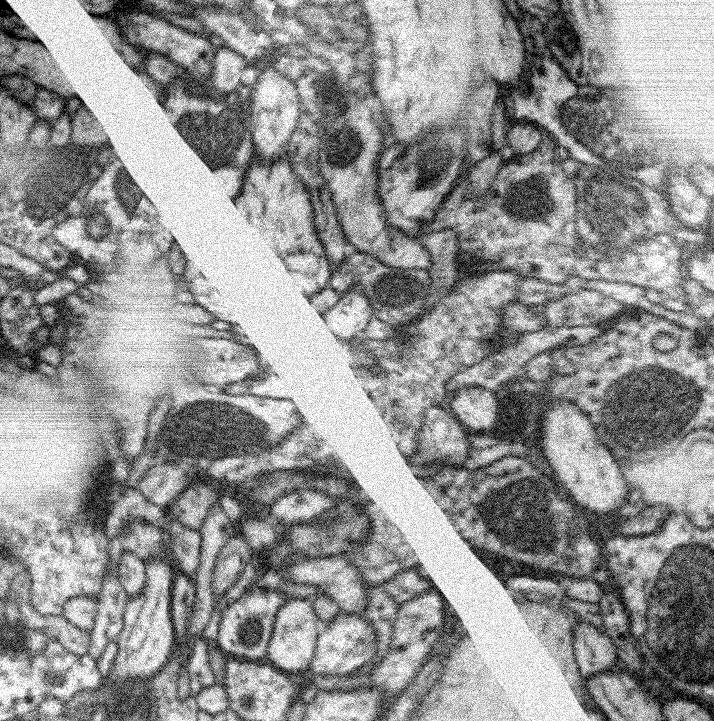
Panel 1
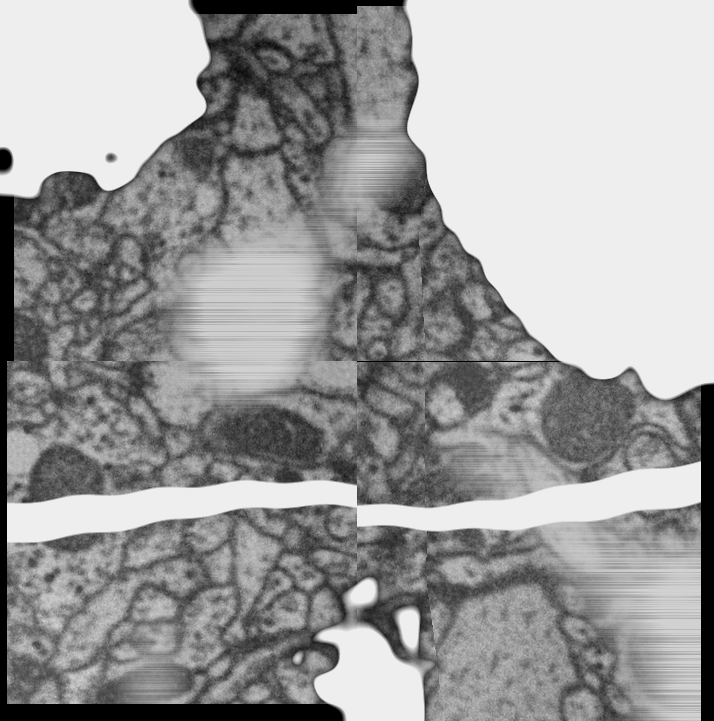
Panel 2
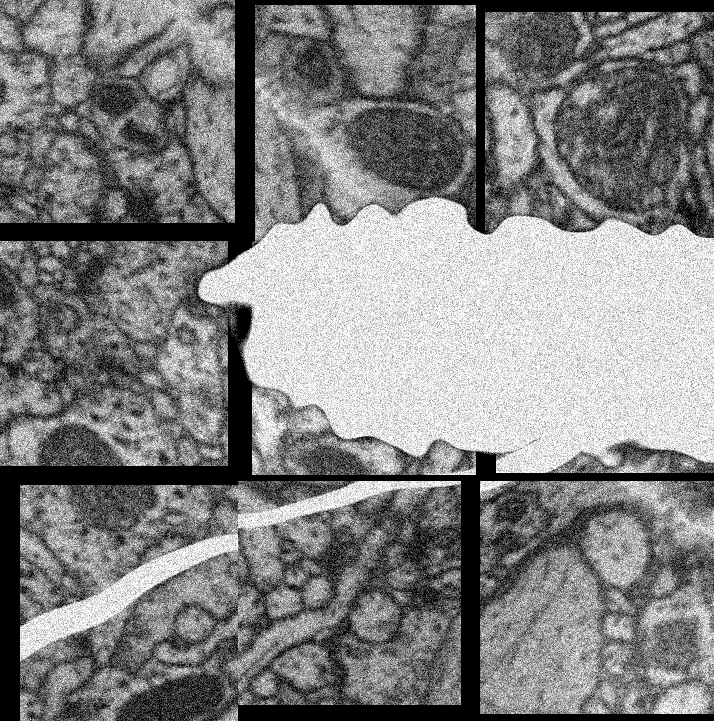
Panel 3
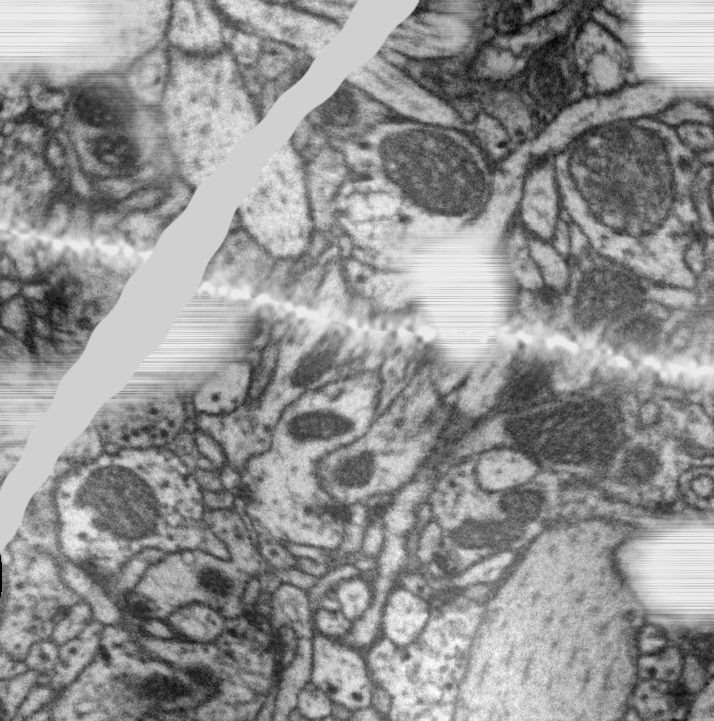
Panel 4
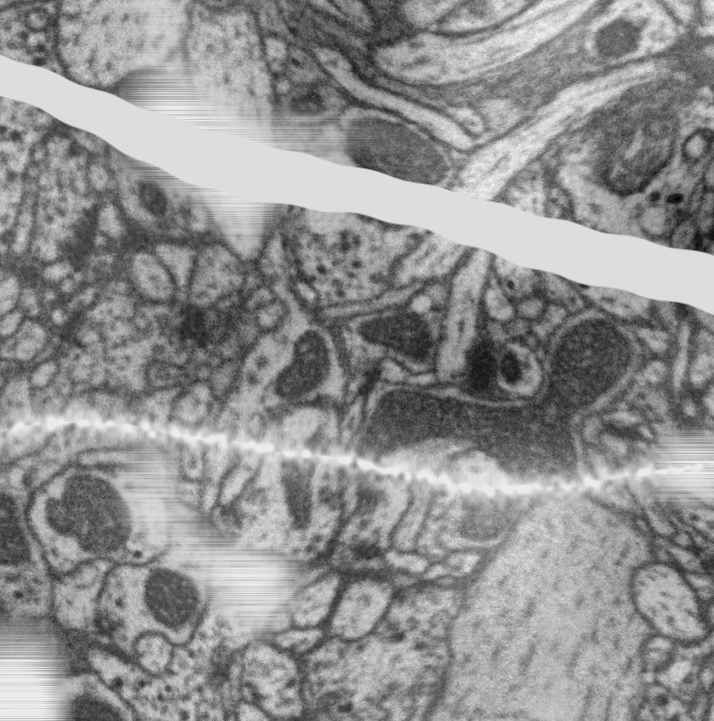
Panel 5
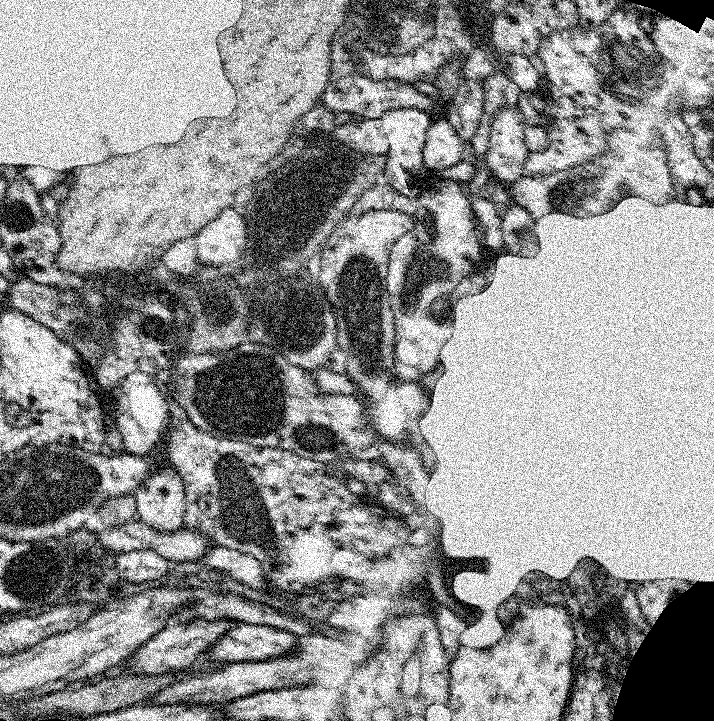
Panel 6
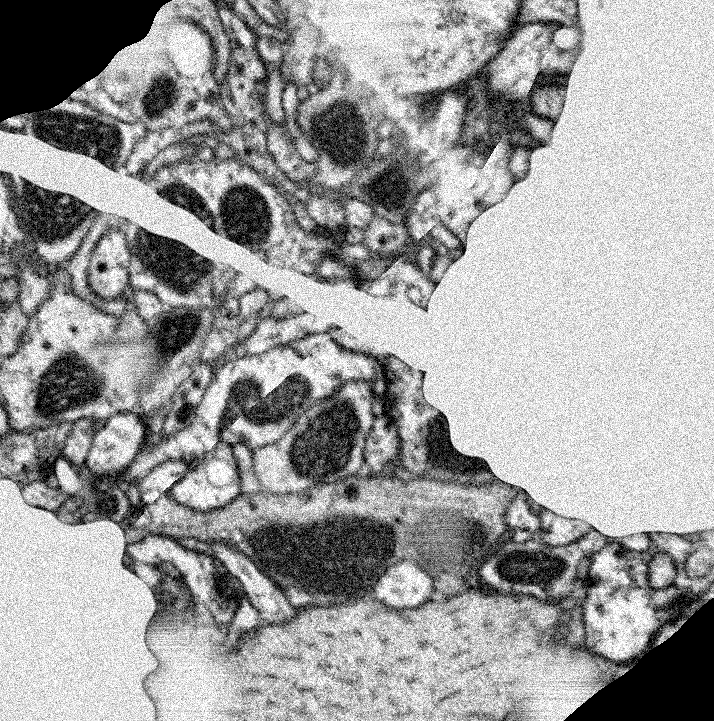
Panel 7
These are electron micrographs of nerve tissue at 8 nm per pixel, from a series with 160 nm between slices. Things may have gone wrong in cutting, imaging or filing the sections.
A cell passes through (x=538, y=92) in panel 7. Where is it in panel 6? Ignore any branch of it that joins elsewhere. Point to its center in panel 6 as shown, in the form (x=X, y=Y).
(x=331, y=663)

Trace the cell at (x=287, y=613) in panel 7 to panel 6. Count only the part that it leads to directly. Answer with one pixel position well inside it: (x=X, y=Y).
(x=372, y=136)

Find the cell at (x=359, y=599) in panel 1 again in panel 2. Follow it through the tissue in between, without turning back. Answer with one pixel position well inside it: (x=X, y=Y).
(x=306, y=577)

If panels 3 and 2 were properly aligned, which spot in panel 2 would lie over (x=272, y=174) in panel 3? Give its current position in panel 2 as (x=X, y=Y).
(x=283, y=196)

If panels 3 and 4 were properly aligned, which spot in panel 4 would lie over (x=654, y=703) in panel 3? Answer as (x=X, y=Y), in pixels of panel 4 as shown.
(x=679, y=712)

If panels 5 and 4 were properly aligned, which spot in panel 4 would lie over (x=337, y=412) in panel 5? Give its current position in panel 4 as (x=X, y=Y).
(x=365, y=403)

